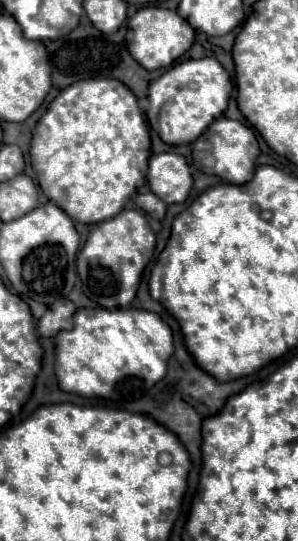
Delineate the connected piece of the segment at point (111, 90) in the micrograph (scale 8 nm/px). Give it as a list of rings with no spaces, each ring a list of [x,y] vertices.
[[[96,76],[67,86],[33,130],[29,156],[43,194],[73,220],[97,224],[119,214],[143,184],[151,140],[135,94],[119,80]]]

